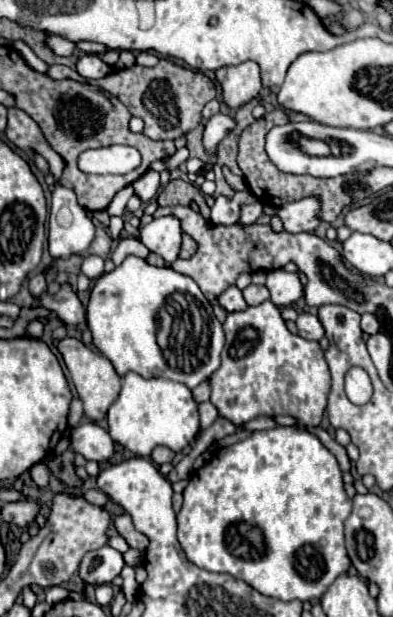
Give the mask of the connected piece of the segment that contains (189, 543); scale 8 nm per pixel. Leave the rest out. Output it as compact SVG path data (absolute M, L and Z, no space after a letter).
M280 426L274 430L260 430L254 432L250 438L230 444L226 448L220 448L206 466L202 466L200 470L196 470L190 476L188 486L184 488L184 504L182 510L178 512L176 520L178 520L178 542L186 554L186 558L196 564L198 568L210 570L210 572L224 572L230 576L236 576L244 582L248 582L254 590L258 590L264 596L272 596L272 598L280 598L280 600L314 600L320 598L326 588L350 568L350 558L346 554L344 548L344 520L348 518L352 510L352 502L344 492L344 482L342 482L342 472L340 466L334 458L334 454L310 432L302 432L296 430L292 426Z

